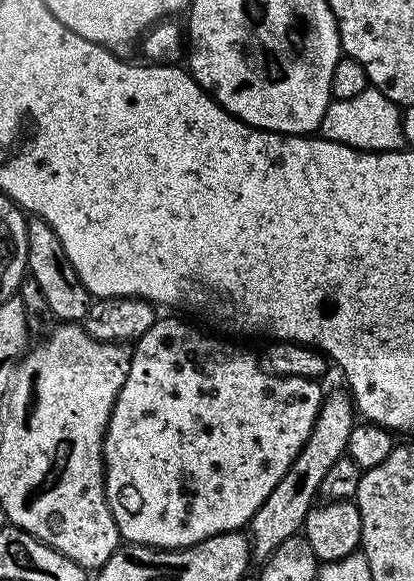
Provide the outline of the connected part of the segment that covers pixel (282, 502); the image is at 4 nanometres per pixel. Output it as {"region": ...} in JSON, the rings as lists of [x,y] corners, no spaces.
{"region":[[[348,392],[333,393],[330,397],[328,394],[321,402],[315,427],[311,435],[307,435],[307,443],[303,443],[299,455],[295,455],[295,463],[287,467],[287,475],[279,479],[275,491],[271,491],[267,499],[263,499],[263,507],[259,507],[259,511],[255,511],[255,515],[249,520],[247,536],[254,558],[269,557],[271,551],[275,551],[279,543],[283,543],[283,539],[291,539],[302,532],[304,521],[318,500],[327,470],[335,464],[335,459],[346,456],[348,439],[354,426],[355,406]]]}

